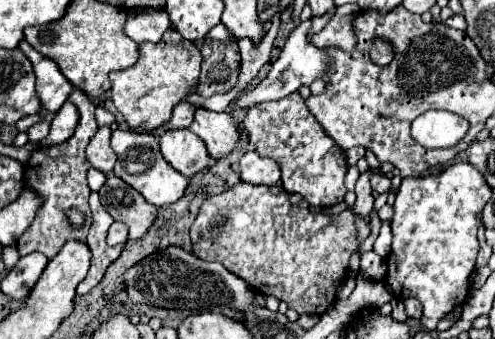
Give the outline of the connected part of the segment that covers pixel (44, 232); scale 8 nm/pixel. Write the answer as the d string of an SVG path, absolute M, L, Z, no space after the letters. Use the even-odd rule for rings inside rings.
M74 90L70 94L70 102L78 108L80 112L80 122L76 126L76 132L72 138L68 138L66 142L58 144L58 146L50 146L50 148L40 148L32 154L32 158L28 160L28 164L24 166L24 184L32 190L36 190L44 204L38 210L38 216L34 218L34 222L28 226L28 230L20 236L20 240L16 242L16 248L20 252L20 256L32 254L32 252L42 252L48 258L54 258L60 248L68 242L68 240L78 240L78 242L86 242L88 236L88 222L92 222L92 212L88 206L88 196L90 196L90 188L86 182L86 174L90 170L90 162L86 158L86 146L90 142L90 138L96 134L98 124L94 118L94 102L82 92L82 90ZM68 206L76 206L80 210L84 210L86 214L86 224L82 230L72 230L66 222L64 210Z

